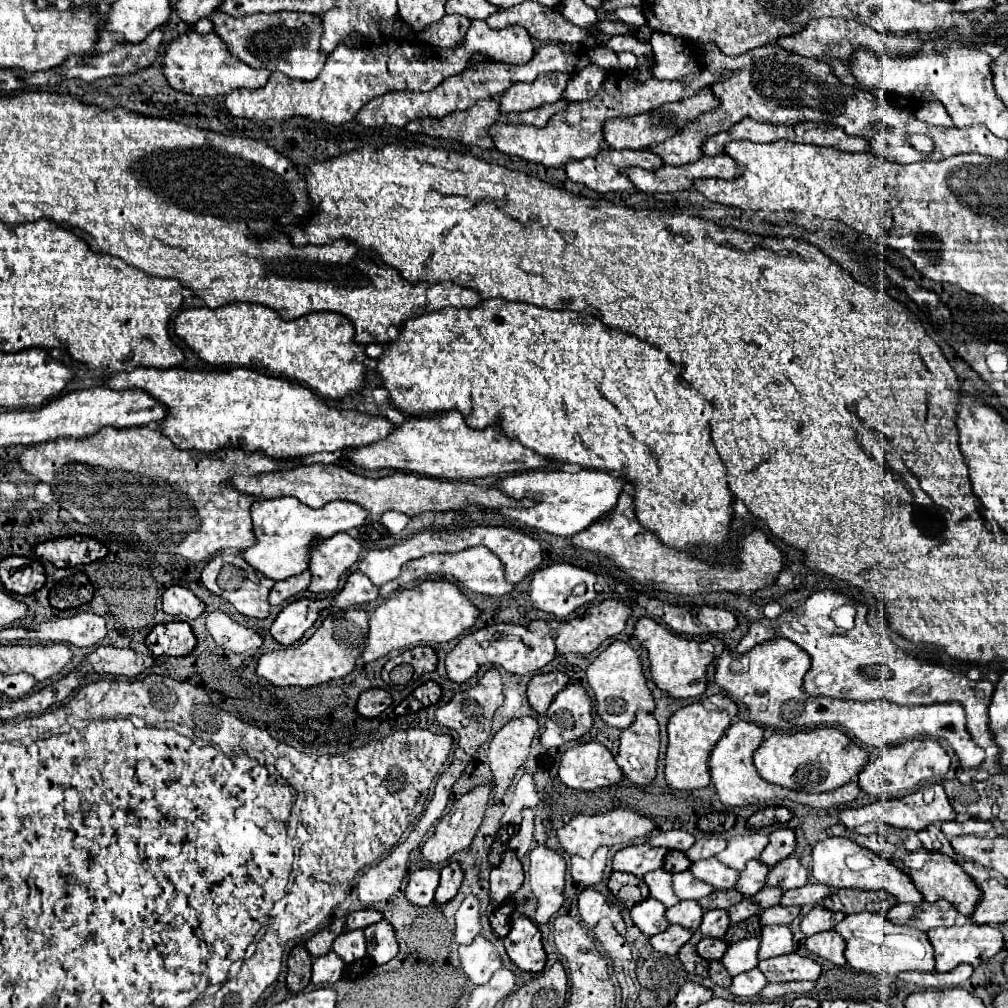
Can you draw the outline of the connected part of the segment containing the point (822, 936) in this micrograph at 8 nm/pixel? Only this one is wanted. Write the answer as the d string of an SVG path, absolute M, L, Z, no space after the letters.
M833 930L809 936L807 942L805 942L805 948L807 948L807 952L817 954L823 960L829 960L829 962L833 962L837 966L845 964L845 956L843 956L845 940L839 938L839 934L835 934Z

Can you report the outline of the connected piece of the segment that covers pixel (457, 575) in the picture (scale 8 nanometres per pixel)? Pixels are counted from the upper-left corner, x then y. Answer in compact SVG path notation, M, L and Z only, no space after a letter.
M473 546L469 550L461 550L461 552L451 552L451 554L429 554L423 556L419 560L411 560L401 568L401 574L395 580L389 580L381 586L379 596L381 598L389 598L393 592L397 592L399 588L405 588L407 584L411 584L413 580L427 580L427 578L453 578L459 584L463 584L467 590L477 592L477 594L485 594L485 596L503 596L507 592L511 592L511 584L503 578L503 564L501 560L487 548L483 546Z

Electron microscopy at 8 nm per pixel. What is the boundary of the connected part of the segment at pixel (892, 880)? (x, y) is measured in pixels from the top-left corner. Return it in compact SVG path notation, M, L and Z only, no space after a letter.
M825 838L823 842L817 842L813 846L813 868L811 876L829 888L859 888L859 890L887 890L897 898L897 902L911 902L919 904L923 902L923 896L913 886L911 878L895 868L887 858L881 854L867 850L859 846L857 842L849 838Z

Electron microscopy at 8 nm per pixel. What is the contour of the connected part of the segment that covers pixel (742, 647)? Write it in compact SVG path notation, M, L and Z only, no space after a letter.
M821 590L807 598L799 610L787 610L777 620L759 620L749 626L749 632L737 644L737 652L745 654L761 642L773 638L789 638L799 648L803 648L811 658L811 668L803 678L803 692L811 696L829 696L839 700L889 700L905 706L925 706L925 704L945 704L959 702L967 716L967 732L973 742L981 748L993 744L991 730L987 728L987 708L993 696L993 684L987 680L969 680L965 674L953 674L945 668L933 668L921 660L899 650L887 636L873 630L853 628L843 630L831 620L833 598L847 598L843 594Z

